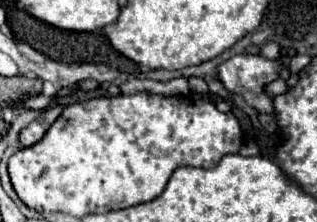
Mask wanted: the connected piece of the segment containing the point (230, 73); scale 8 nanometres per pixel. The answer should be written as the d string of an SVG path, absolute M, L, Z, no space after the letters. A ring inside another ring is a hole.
M259 54L231 56L217 68L221 84L239 96L257 112L275 114L273 96L265 94L265 86L281 76L283 62L279 58L269 60Z

